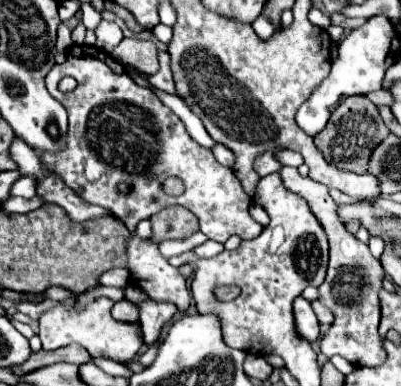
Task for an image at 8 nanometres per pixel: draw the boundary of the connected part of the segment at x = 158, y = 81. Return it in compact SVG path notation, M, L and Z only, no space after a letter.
M159 51L159 71L149 77L149 83L155 89L161 89L165 93L173 93L175 91L175 83L173 83L171 65L169 65L169 53L167 51Z

